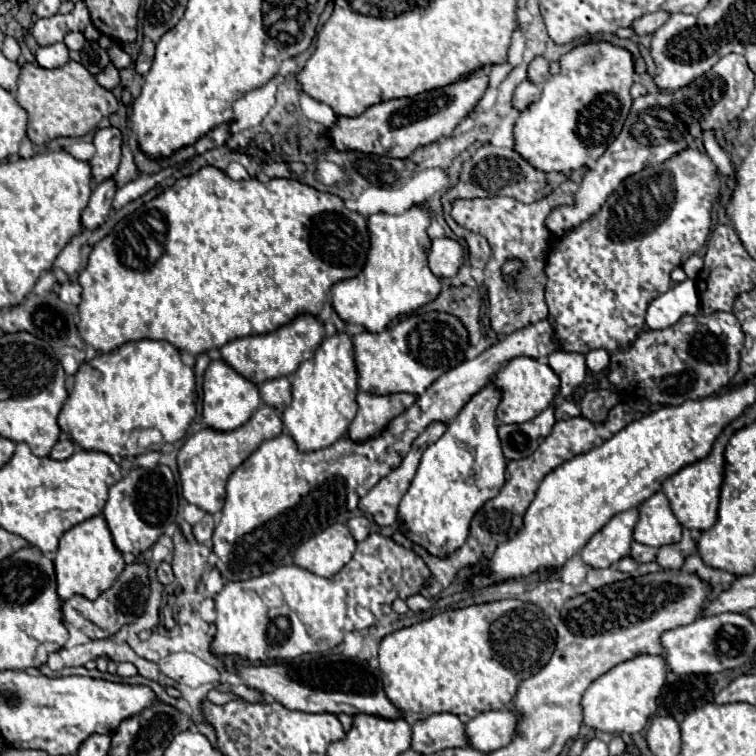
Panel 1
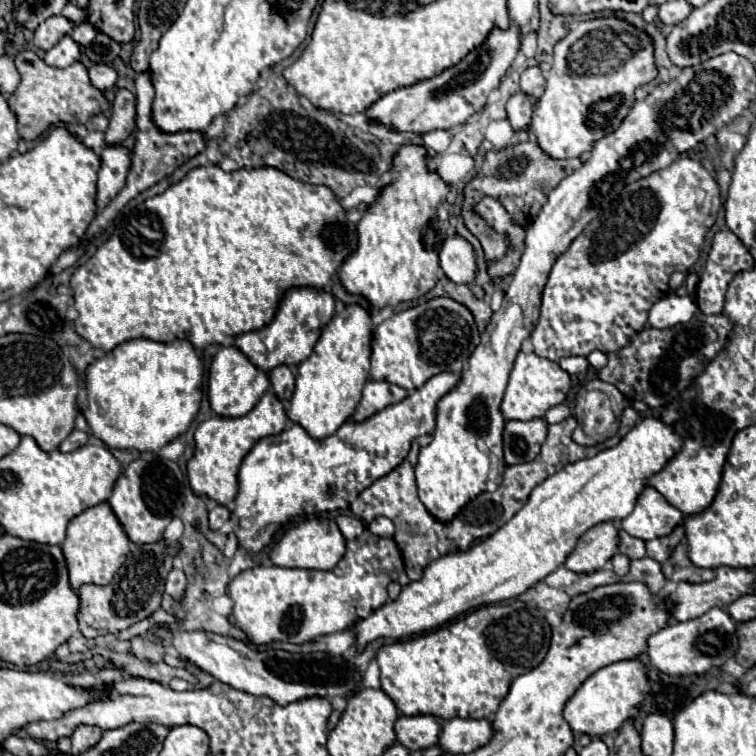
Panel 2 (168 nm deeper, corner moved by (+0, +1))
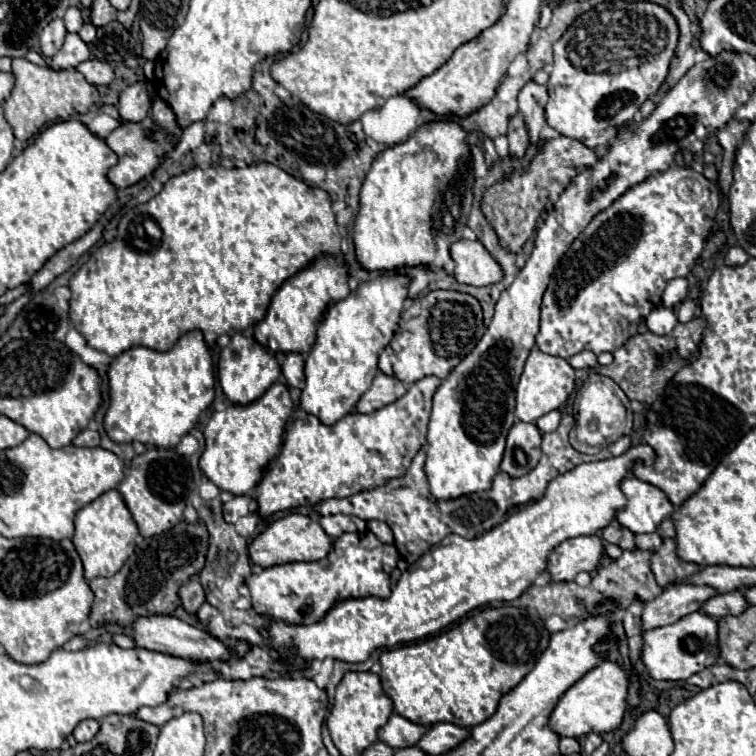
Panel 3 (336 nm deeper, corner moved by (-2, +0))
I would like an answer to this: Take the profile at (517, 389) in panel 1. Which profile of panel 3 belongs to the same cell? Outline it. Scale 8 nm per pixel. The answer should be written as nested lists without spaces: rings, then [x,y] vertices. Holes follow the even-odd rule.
[[[534,346],[526,364],[524,364],[524,372],[520,376],[520,382],[516,386],[514,414],[522,422],[536,422],[540,416],[562,406],[568,400],[568,396],[572,394],[572,390],[574,390],[574,368],[564,358],[544,354]]]

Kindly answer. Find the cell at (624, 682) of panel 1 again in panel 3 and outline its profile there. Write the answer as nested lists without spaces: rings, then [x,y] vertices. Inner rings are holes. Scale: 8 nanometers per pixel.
[[[602,662],[566,690],[566,694],[560,698],[550,716],[550,726],[556,734],[572,738],[586,736],[588,732],[594,734],[612,732],[622,724],[622,716],[626,710],[626,692],[628,692],[626,672],[616,662]]]

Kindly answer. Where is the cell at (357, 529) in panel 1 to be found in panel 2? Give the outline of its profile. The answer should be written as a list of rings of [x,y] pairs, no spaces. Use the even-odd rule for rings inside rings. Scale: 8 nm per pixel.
[[[338,515],[336,517],[336,525],[342,531],[342,535],[350,541],[354,537],[358,537],[364,531],[364,523],[356,517],[348,517],[348,515]]]

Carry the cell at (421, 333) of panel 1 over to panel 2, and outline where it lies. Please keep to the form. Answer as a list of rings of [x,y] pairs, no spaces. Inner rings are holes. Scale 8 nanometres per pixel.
[[[436,297],[392,315],[374,329],[370,375],[412,391],[442,371],[460,373],[478,343],[480,333],[470,309],[450,297]]]

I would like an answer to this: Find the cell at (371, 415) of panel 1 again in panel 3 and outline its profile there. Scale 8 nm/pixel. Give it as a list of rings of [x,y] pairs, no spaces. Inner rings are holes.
[[[378,372],[376,378],[374,378],[374,382],[372,382],[372,386],[358,400],[356,410],[362,412],[362,414],[370,414],[374,410],[384,408],[386,404],[396,402],[404,394],[406,394],[406,386],[398,378],[386,376],[382,372]]]

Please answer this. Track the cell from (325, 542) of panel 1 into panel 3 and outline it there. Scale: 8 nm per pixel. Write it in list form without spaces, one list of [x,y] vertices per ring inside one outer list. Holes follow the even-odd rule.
[[[288,514],[284,518],[278,518],[268,524],[268,528],[252,540],[250,544],[250,558],[260,568],[270,568],[276,564],[288,564],[288,562],[316,562],[328,556],[332,550],[334,540],[324,532],[320,522],[316,518],[304,516],[304,514]]]

